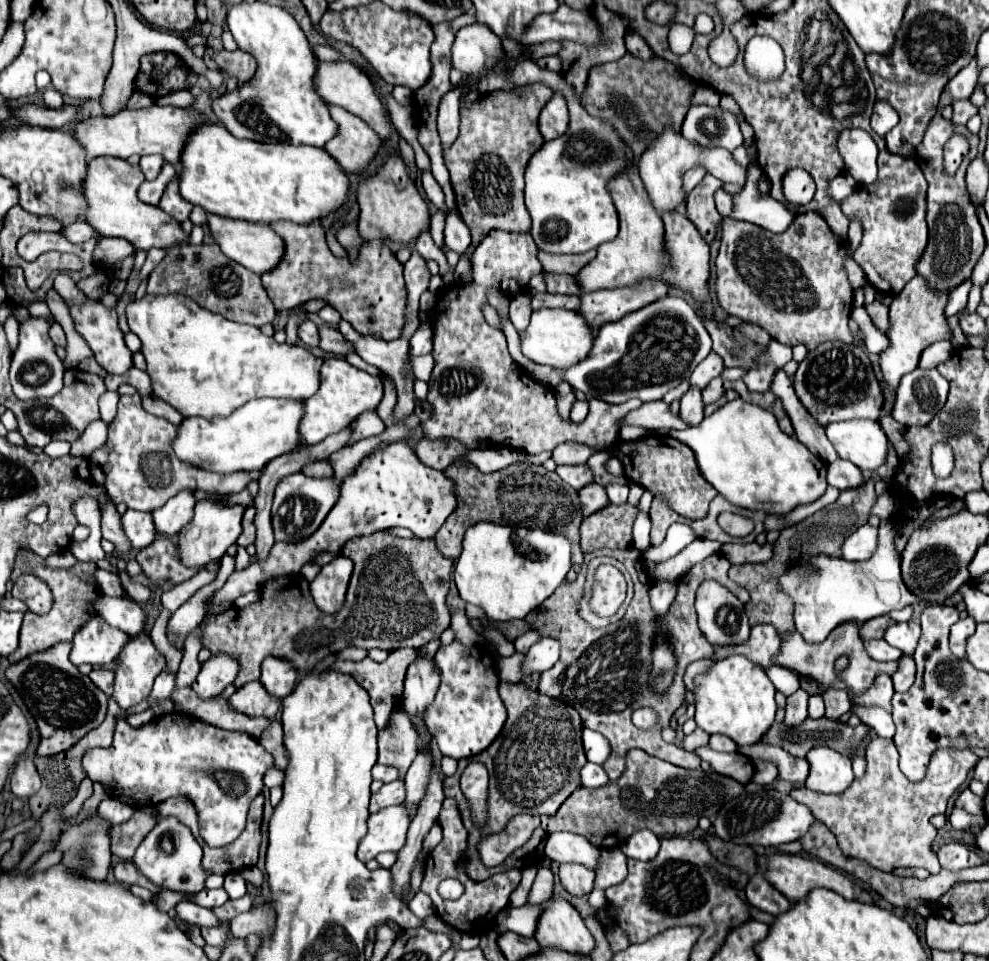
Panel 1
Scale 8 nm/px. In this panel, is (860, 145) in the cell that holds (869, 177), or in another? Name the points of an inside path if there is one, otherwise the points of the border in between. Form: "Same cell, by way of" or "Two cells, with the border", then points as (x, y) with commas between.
Same cell, by way of (854, 161)

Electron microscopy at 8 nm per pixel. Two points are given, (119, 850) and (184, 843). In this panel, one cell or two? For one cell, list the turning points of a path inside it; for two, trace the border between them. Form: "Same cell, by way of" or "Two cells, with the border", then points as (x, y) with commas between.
Two cells, with the border (132, 861), (138, 846), (140, 846), (144, 838), (157, 824), (157, 818), (153, 815)

